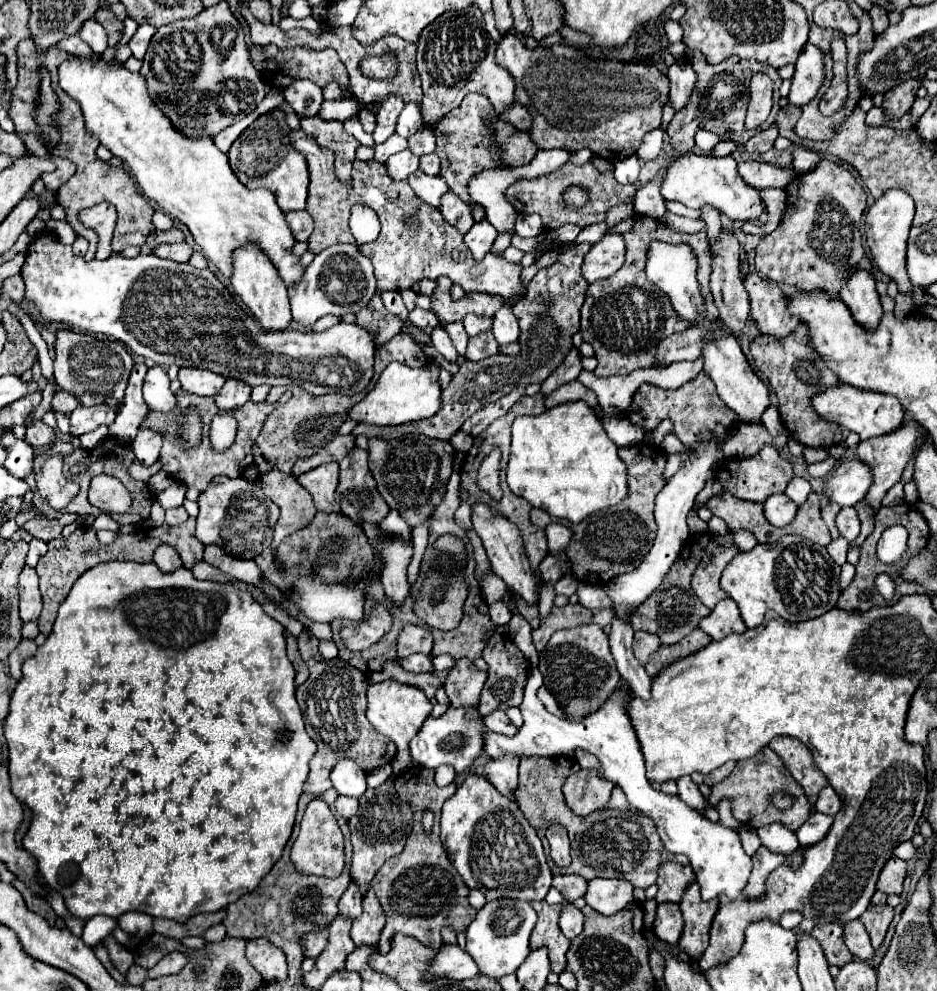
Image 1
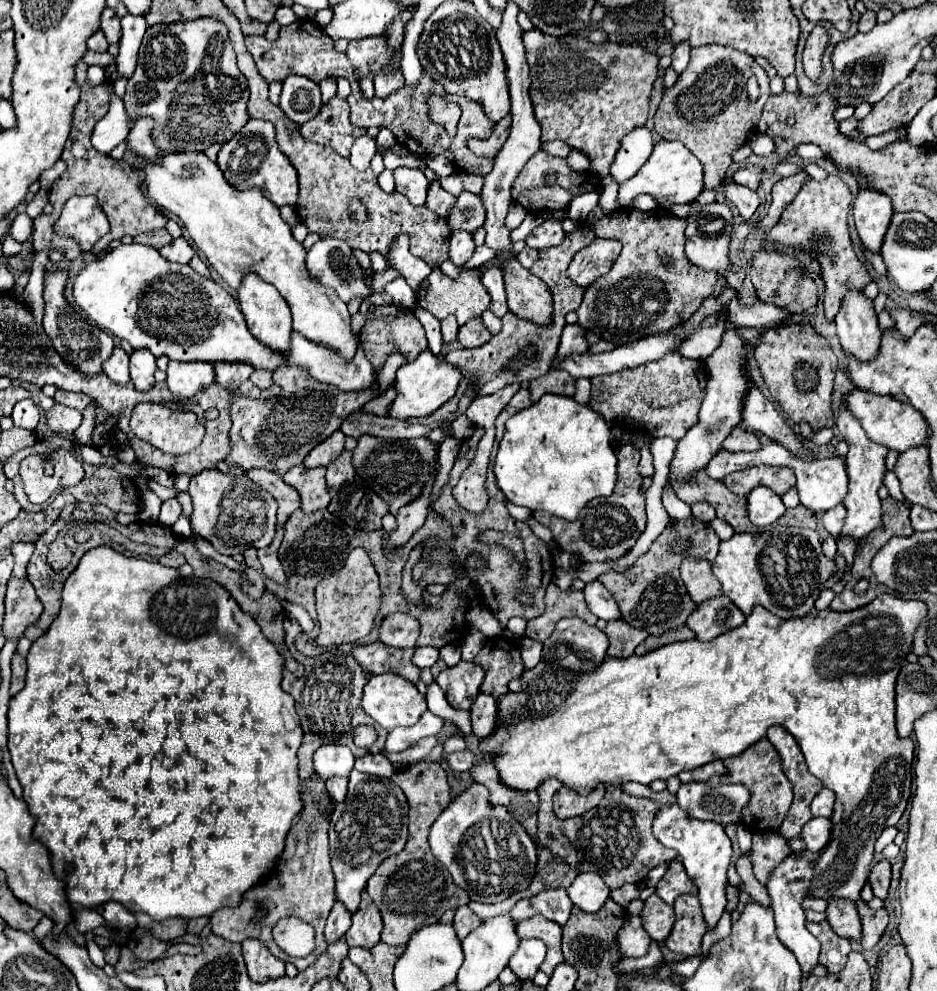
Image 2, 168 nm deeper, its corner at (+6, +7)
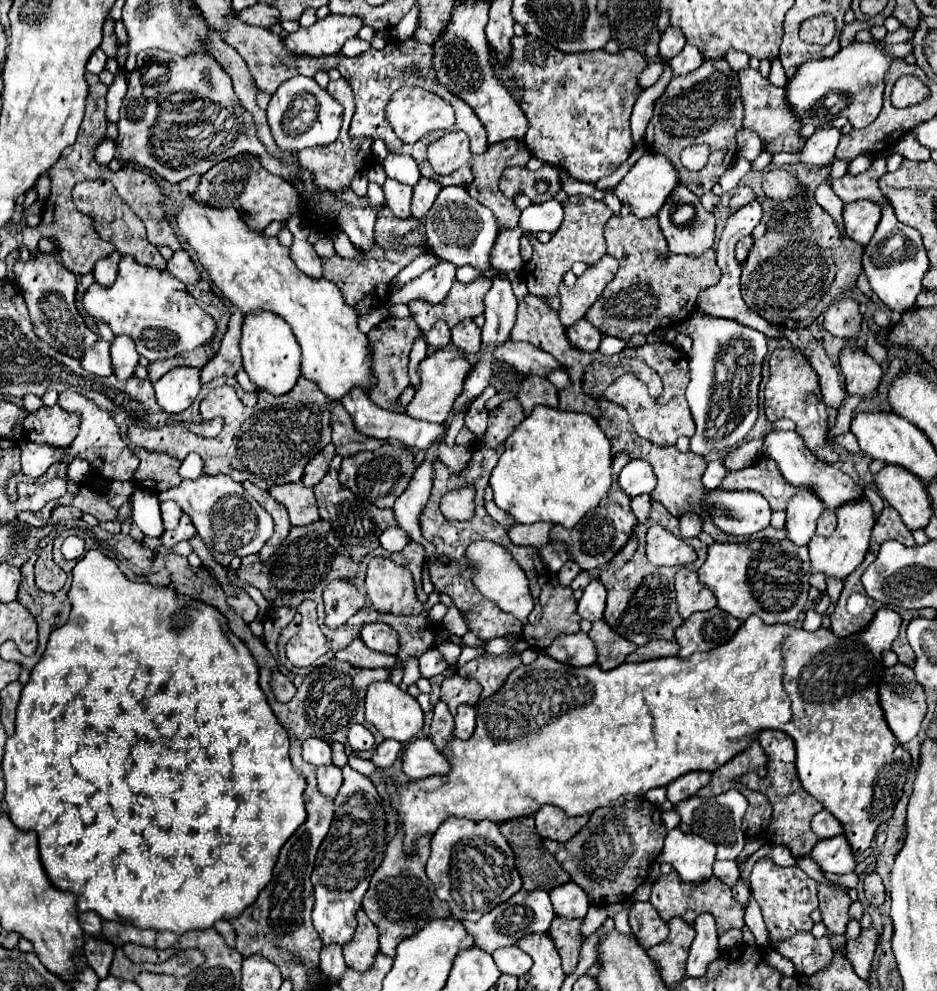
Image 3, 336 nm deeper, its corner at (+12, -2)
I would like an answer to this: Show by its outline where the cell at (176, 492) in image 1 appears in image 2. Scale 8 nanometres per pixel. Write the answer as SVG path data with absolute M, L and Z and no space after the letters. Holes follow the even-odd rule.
M147 491L141 495L141 509L139 509L139 519L145 523L157 523L159 521L159 509L161 509L161 499Z

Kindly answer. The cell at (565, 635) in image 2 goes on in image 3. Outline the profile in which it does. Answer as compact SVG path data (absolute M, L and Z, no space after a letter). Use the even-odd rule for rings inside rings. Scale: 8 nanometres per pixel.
M585 632L561 634L553 640L549 648L543 650L549 658L569 664L569 666L591 666L597 660L597 650Z

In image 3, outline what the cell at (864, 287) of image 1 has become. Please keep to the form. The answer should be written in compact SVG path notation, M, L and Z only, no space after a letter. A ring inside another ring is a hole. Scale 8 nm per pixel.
M847 342L839 352L839 370L845 376L849 394L859 394L863 398L875 396L883 370L857 342Z

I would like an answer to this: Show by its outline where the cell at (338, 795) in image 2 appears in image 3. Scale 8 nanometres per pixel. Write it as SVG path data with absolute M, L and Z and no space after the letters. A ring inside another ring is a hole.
M331 764L329 768L319 768L317 770L317 788L323 796L335 798L341 784L343 784L343 776L341 776L341 770L337 766Z

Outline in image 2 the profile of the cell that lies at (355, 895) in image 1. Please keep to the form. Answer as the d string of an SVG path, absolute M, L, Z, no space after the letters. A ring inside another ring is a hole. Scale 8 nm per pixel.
M335 903L325 927L327 943L335 943L337 939L341 939L349 931L349 927L351 927L351 913L347 913L347 909L341 903Z

